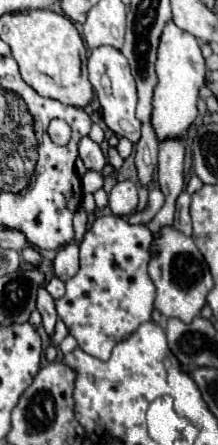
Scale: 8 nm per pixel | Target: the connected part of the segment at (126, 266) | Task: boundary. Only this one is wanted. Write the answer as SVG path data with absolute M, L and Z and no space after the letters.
M102 215L88 229L80 245L80 271L66 281L66 295L56 301L58 317L66 323L70 335L78 341L80 349L84 349L88 355L108 361L116 343L128 339L144 321L150 321L156 297L156 287L148 275L150 245L152 233L148 227L130 225L124 217L118 215Z

